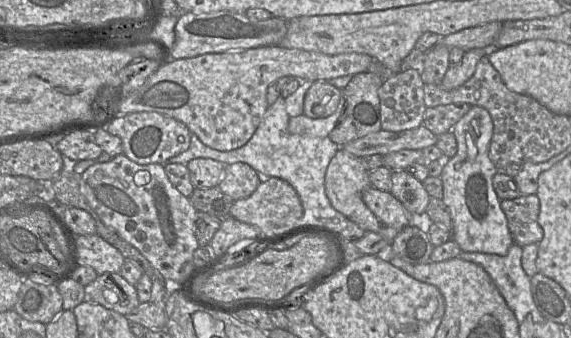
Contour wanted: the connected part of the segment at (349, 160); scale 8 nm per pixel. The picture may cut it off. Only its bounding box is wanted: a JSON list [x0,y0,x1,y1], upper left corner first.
[326,148,383,232]

